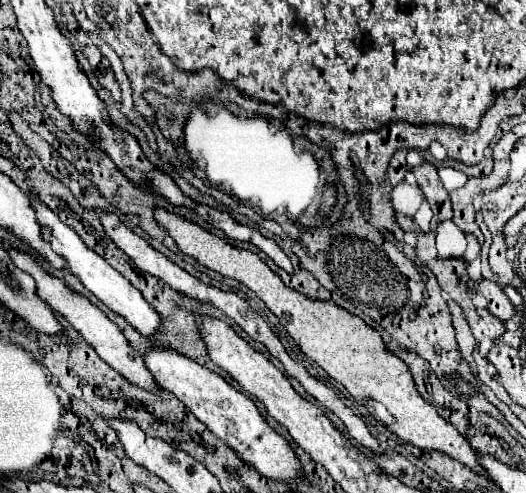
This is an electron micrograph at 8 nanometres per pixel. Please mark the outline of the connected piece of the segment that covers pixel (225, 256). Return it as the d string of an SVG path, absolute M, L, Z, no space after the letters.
M156 209L154 215L158 223L168 229L172 239L182 249L182 253L198 259L208 269L214 269L216 273L236 279L248 289L252 289L268 305L268 309L280 319L280 323L290 333L290 337L298 343L298 347L310 359L314 359L332 379L340 381L354 399L360 401L372 399L382 403L396 419L394 425L388 425L392 433L416 445L418 449L442 451L452 459L460 461L462 465L470 467L474 473L482 477L488 475L484 467L478 463L478 453L470 447L468 439L460 435L452 423L442 419L436 407L432 407L428 401L420 397L406 363L386 349L376 329L366 325L360 317L338 307L334 301L314 301L294 289L288 289L282 283L282 279L256 253L236 249L226 241L218 239L216 235L204 231L196 223L178 217L174 213L168 213L164 209Z

